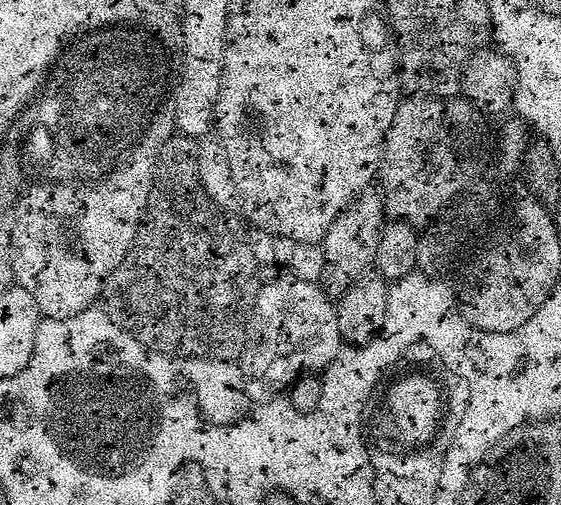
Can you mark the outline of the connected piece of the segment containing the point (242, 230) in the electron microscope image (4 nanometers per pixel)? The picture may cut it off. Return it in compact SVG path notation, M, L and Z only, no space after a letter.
M177 132L168 140L164 140L164 148L160 148L160 156L156 156L152 192L148 192L146 215L143 216L142 223L138 225L132 248L128 248L124 260L120 260L120 264L116 264L116 268L107 276L106 282L102 286L100 305L108 316L108 320L112 320L112 324L120 324L120 328L124 328L124 332L136 336L136 340L140 340L140 344L144 344L149 350L155 350L157 354L209 358L211 362L234 362L240 358L244 348L246 321L249 318L249 313L252 312L253 302L256 300L260 287L258 279L260 259L258 260L254 255L254 246L250 243L249 236L246 235L247 223L237 213L218 207L204 192L197 164L198 141L199 139L189 138L187 134Z

